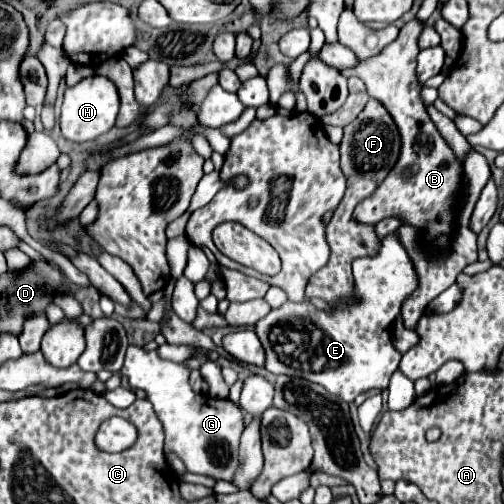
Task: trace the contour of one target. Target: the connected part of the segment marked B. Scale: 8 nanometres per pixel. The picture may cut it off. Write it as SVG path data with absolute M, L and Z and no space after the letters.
M411 19L405 23L399 31L399 37L389 43L379 55L369 57L361 61L353 69L345 69L345 77L359 77L367 85L367 95L381 101L385 109L393 115L393 121L397 123L401 131L401 157L397 165L393 167L393 173L377 187L373 197L367 197L361 201L361 205L355 209L355 217L363 223L377 223L385 217L399 215L405 223L415 225L421 229L423 237L435 245L437 253L447 255L449 245L455 233L455 213L459 211L461 197L461 175L463 169L457 165L457 159L453 157L453 151L449 145L445 145L445 139L437 133L433 121L429 121L427 109L421 105L421 85L415 77L417 67L417 39L423 31L425 23L419 19Z

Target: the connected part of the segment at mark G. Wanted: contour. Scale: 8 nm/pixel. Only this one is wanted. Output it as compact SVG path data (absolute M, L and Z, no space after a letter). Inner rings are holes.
M131 345L125 355L121 375L127 377L131 389L143 389L151 401L165 433L165 453L175 453L191 473L211 475L213 479L231 481L237 469L239 437L243 433L241 409L227 401L197 395L189 385L189 369L181 363L171 363Z

